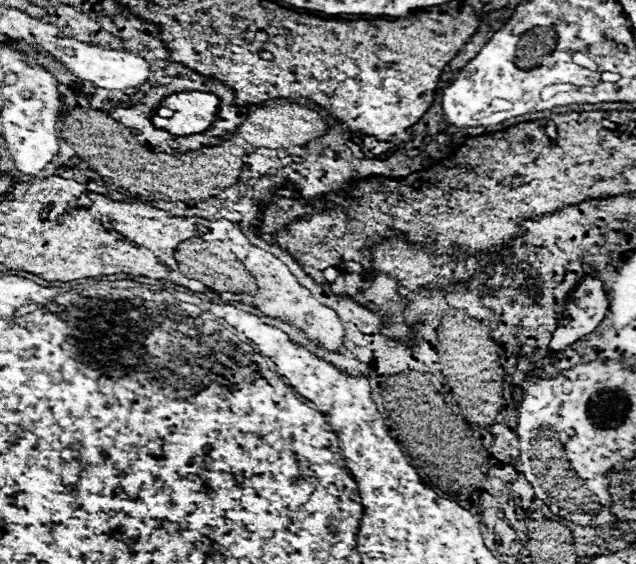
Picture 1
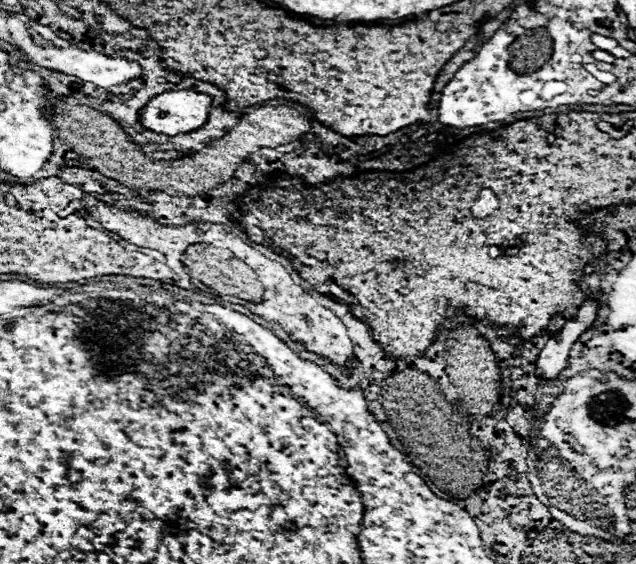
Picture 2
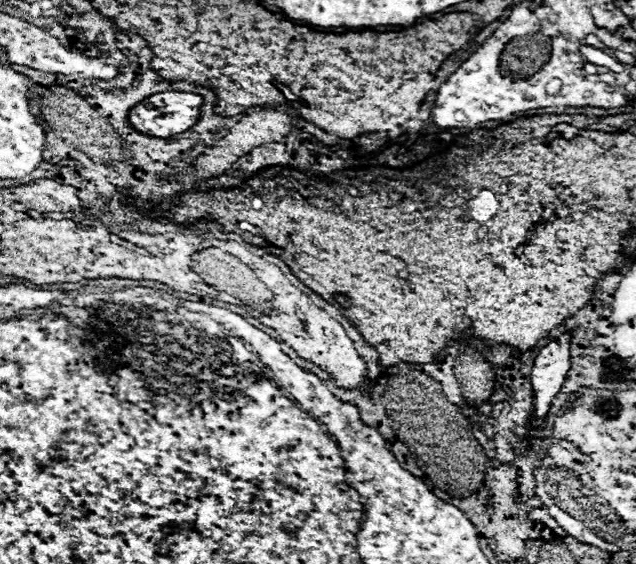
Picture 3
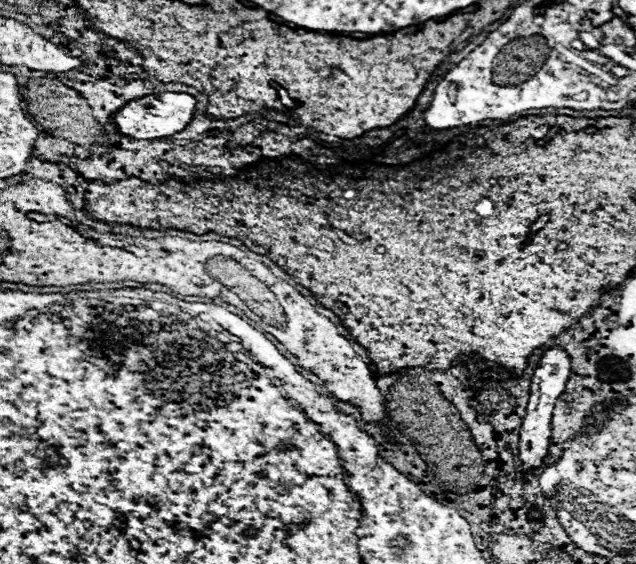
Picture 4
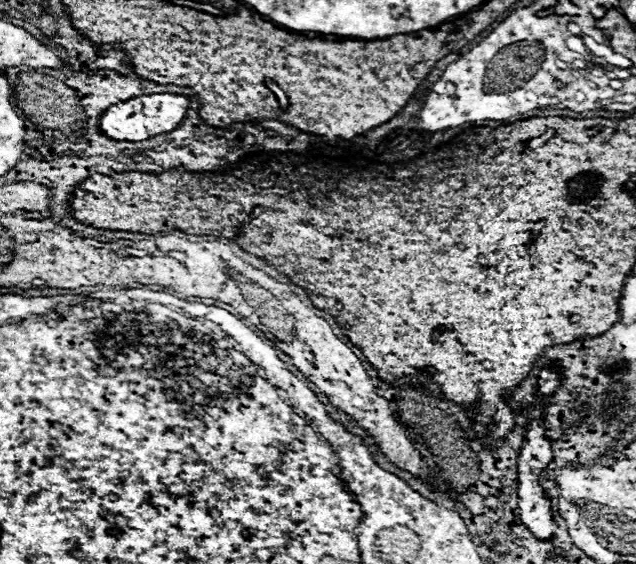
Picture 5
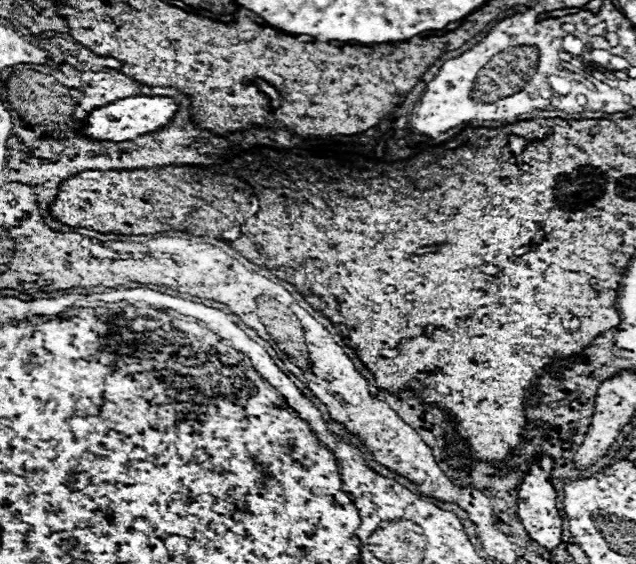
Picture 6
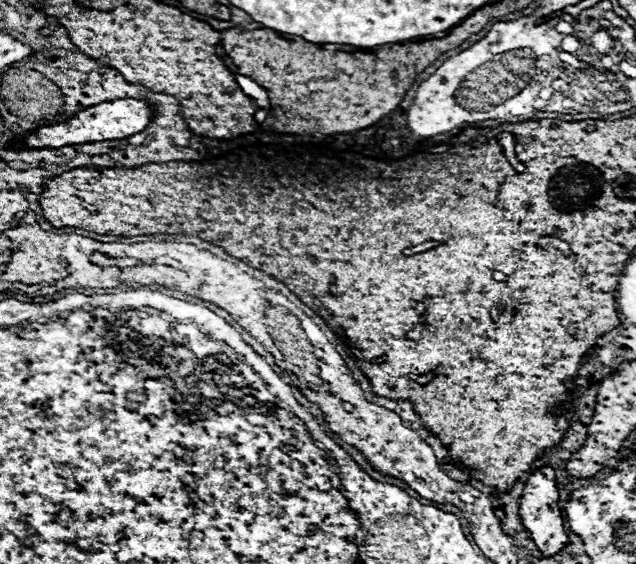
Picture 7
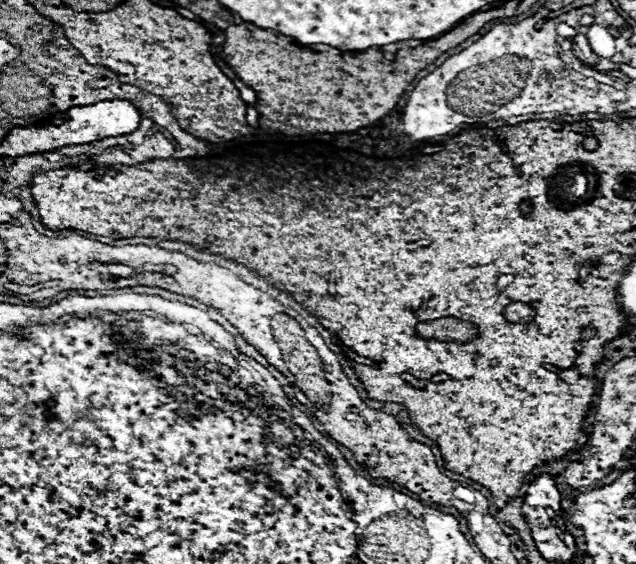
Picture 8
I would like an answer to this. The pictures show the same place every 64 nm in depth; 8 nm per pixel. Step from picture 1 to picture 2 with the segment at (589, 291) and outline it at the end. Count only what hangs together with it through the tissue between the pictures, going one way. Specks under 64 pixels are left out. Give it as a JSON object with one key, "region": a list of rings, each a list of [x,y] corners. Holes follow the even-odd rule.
{"region":[[[590,298],[584,300],[584,304],[578,308],[576,320],[570,320],[552,340],[540,350],[536,358],[536,376],[540,380],[558,380],[560,372],[568,366],[568,354],[572,344],[578,340],[582,332],[590,326],[590,322],[596,318],[596,302]]]}

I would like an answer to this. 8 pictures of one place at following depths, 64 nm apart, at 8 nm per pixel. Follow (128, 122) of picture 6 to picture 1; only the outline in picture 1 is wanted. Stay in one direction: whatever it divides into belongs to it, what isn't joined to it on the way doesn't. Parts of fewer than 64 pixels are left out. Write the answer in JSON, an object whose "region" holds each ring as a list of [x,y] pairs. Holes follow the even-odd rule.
{"region":[[[176,92],[166,96],[156,110],[152,110],[150,122],[158,130],[166,130],[172,136],[188,136],[204,132],[216,118],[218,98],[208,92]]]}

